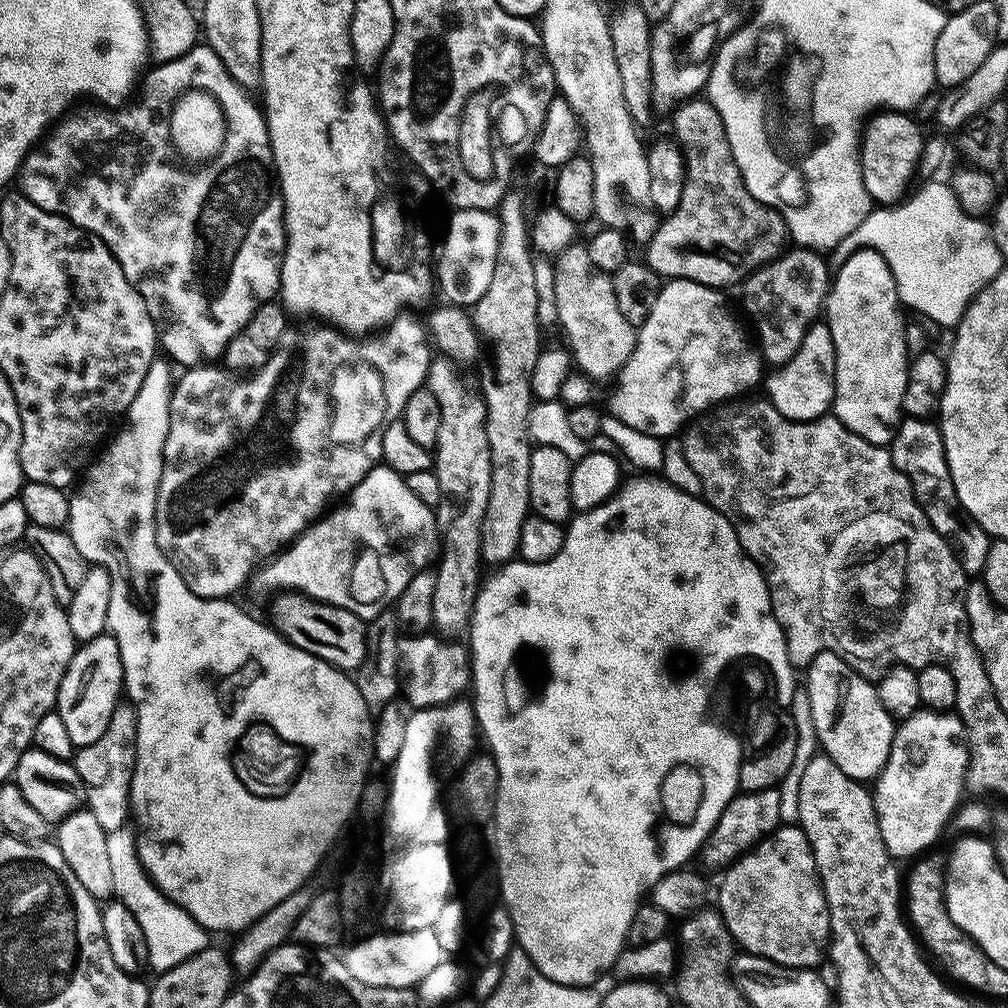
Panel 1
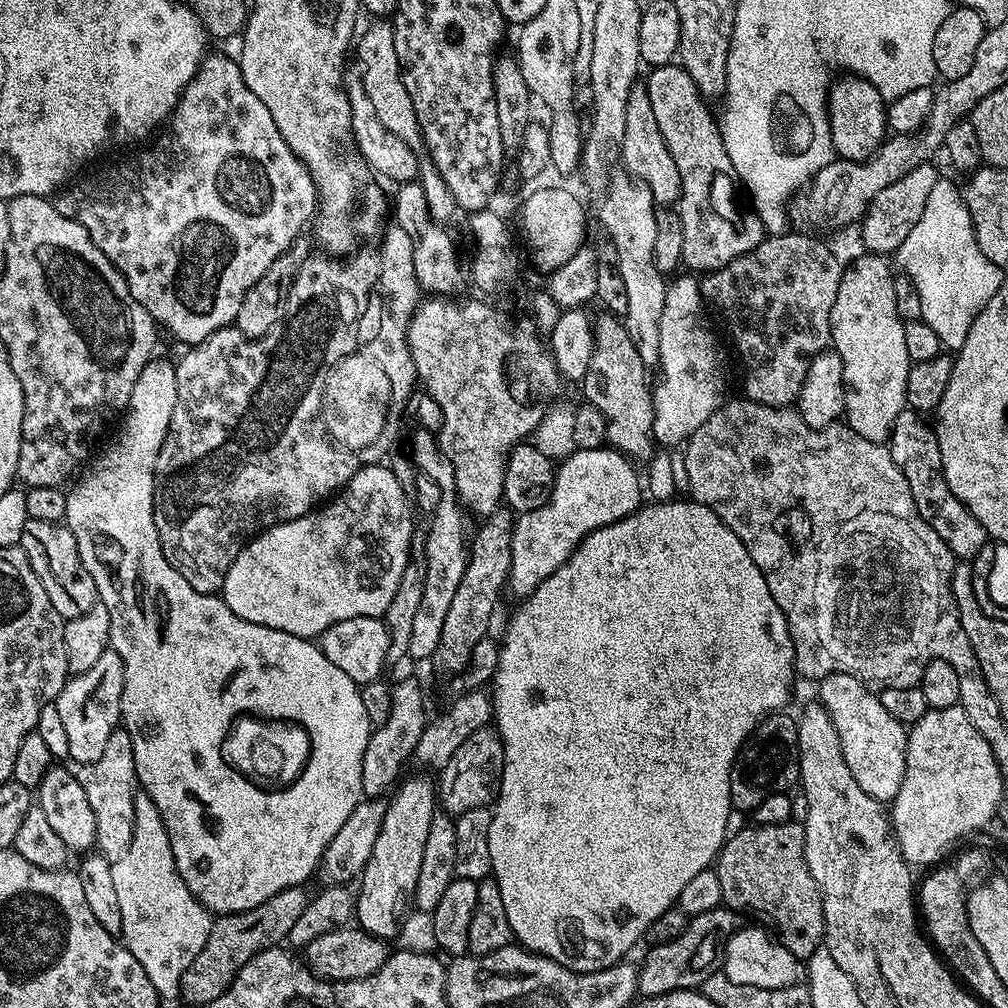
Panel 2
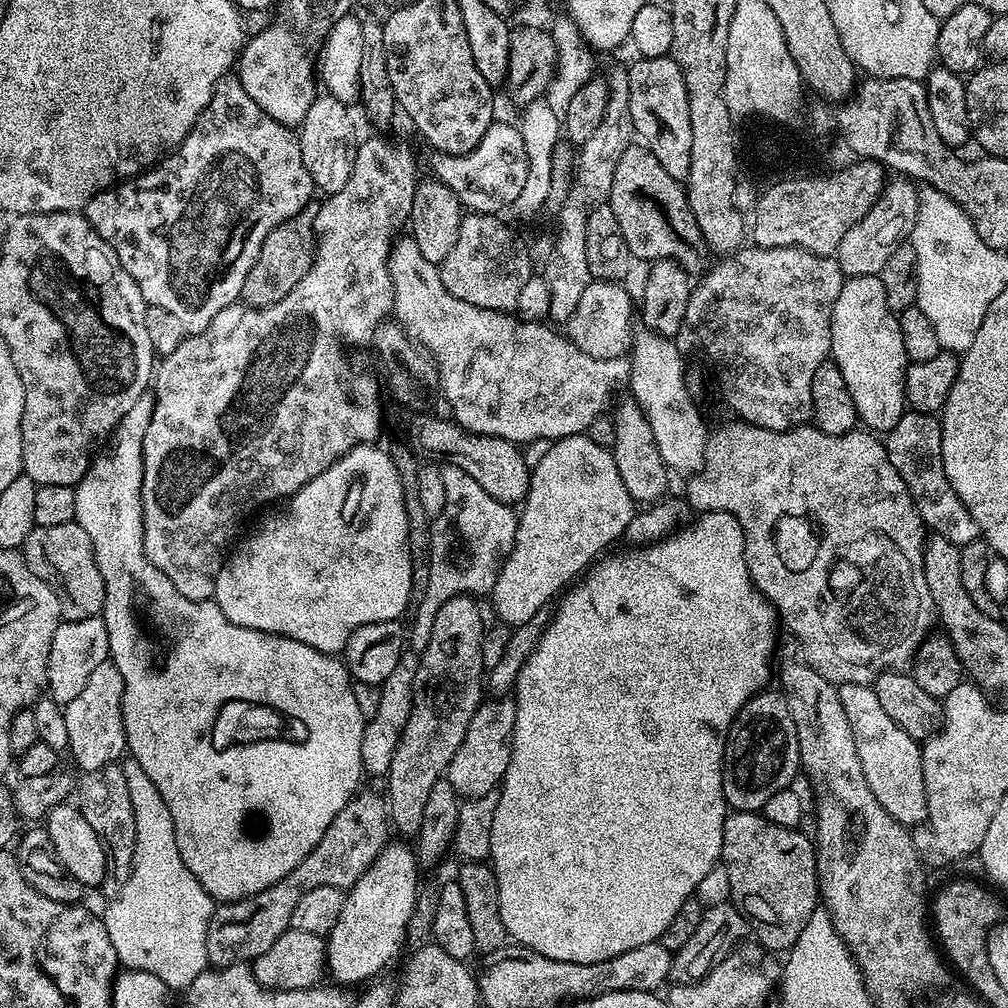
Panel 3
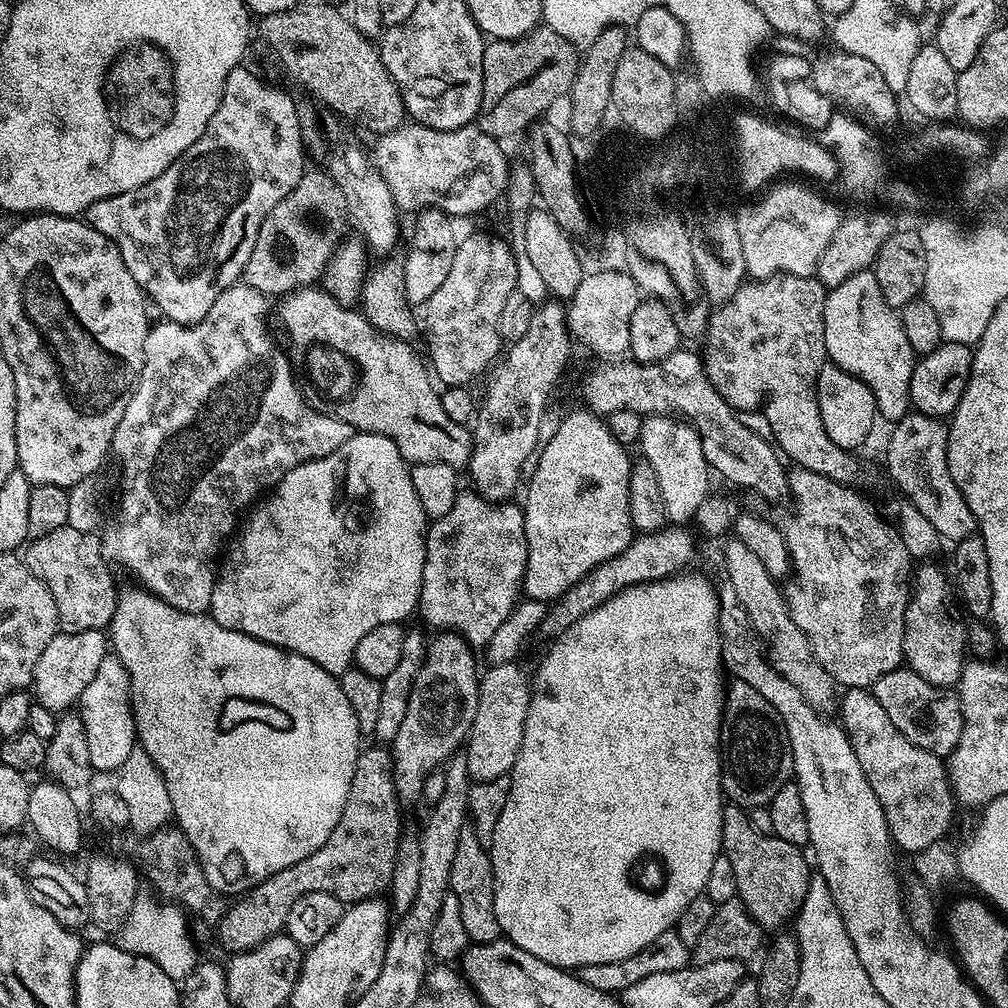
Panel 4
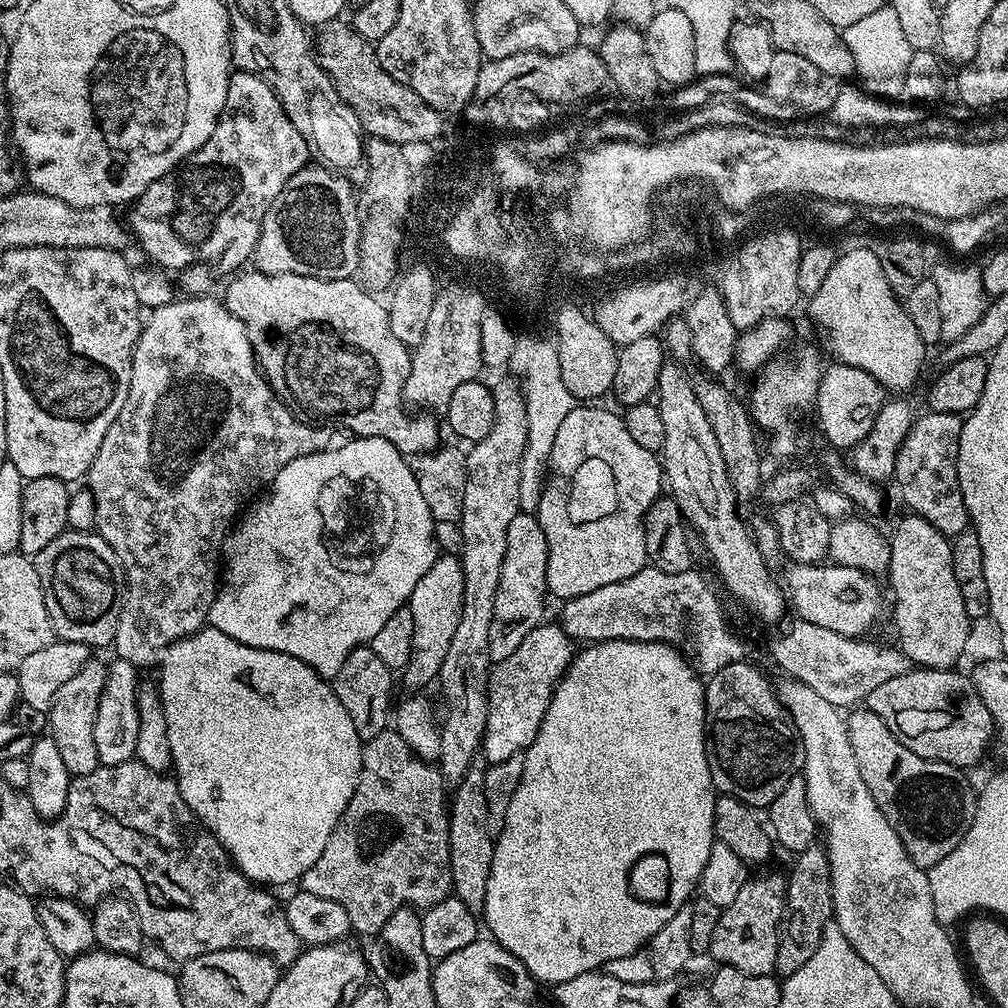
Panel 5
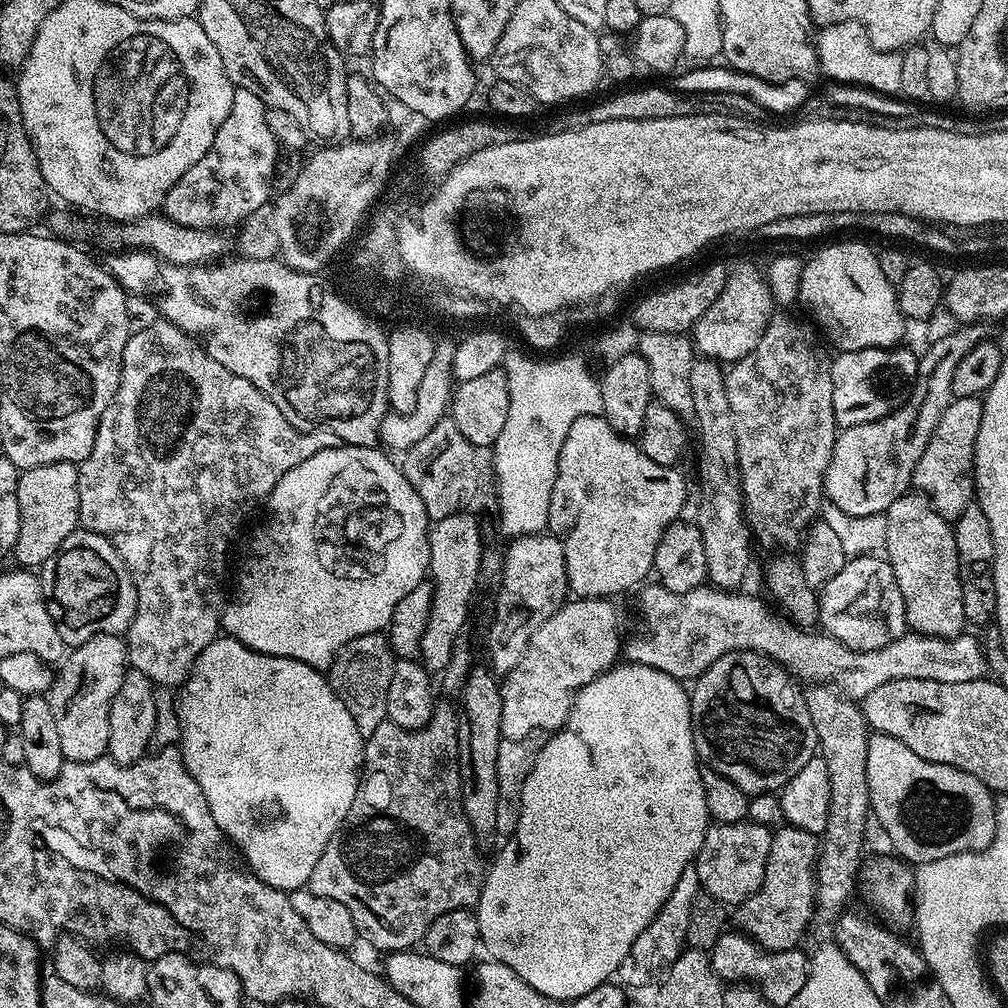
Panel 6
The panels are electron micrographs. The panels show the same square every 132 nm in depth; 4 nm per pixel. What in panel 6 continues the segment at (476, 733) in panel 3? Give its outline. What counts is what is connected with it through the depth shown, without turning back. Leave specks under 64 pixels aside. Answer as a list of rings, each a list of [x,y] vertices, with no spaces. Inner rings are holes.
[[[572,598],[534,630],[526,654],[500,684],[503,739],[521,740],[532,732],[551,734],[563,728],[577,692],[621,659],[620,612],[612,604],[608,598]]]

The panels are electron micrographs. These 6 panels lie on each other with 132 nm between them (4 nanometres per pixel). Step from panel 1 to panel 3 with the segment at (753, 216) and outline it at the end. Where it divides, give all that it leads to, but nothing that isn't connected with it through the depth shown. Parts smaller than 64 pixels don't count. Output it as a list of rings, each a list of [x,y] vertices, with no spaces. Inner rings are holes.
[[[671,55],[636,58],[627,69],[630,86],[628,119],[631,131],[641,136],[643,147],[648,148],[662,162],[670,178],[683,181],[690,170],[690,110],[686,98],[686,82],[682,82],[682,70]]]

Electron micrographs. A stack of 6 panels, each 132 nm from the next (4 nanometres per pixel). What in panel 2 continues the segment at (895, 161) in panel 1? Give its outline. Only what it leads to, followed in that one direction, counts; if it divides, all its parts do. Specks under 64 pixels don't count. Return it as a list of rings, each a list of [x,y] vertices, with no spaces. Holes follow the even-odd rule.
[[[844,74],[828,92],[828,121],[832,150],[842,160],[865,160],[880,149],[889,131],[888,110],[882,94],[861,76]]]

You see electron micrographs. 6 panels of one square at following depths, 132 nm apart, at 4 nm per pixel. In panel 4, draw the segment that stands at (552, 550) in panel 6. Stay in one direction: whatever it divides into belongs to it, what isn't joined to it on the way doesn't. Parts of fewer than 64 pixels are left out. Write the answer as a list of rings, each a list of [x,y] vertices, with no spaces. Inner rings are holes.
[[[475,490],[457,491],[454,506],[442,518],[431,521],[425,535],[426,562],[422,570],[422,590],[418,616],[432,630],[459,632],[473,649],[483,649],[497,632],[498,626],[515,610],[522,596],[528,543],[524,529],[524,509],[516,502],[493,502]]]

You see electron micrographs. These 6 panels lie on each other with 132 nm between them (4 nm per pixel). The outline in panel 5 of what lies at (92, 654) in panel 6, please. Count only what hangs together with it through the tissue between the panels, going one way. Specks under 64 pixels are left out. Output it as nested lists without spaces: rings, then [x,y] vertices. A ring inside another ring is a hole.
[[[96,658],[88,659],[82,670],[78,670],[78,674],[74,674],[74,678],[70,678],[70,682],[63,684],[58,689],[58,694],[52,696],[52,705],[47,710],[47,731],[58,745],[68,775],[73,778],[90,774],[95,768],[101,767],[98,749],[94,747],[94,722],[98,718],[98,702],[107,673],[108,669],[103,663],[100,665]]]

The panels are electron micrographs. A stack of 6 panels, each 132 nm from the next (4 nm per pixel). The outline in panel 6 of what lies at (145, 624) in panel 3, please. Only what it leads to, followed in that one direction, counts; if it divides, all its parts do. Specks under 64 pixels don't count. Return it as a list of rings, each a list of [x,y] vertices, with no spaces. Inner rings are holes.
[[[220,634],[192,663],[192,671],[178,692],[176,712],[181,726],[178,743],[180,755],[183,756],[186,770],[192,775],[194,782],[198,782],[200,793],[204,795],[210,812],[214,814],[214,822],[218,822],[224,835],[236,845],[240,855],[248,861],[248,867],[263,884],[285,890],[305,887],[314,866],[318,863],[318,858],[322,858],[322,850],[326,850],[326,842],[330,842],[330,838],[340,828],[340,823],[344,821],[354,802],[354,794],[360,785],[364,767],[365,737],[360,735],[358,726],[354,726],[350,710],[342,706],[342,698],[334,694],[327,675],[321,669],[306,666],[294,658],[255,652],[253,648],[247,648],[233,636]]]

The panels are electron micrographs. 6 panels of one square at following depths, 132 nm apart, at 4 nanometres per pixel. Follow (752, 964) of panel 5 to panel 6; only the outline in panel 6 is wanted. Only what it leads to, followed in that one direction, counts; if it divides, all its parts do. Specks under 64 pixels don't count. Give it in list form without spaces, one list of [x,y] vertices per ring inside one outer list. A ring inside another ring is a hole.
[[[783,827],[772,833],[762,886],[734,908],[735,927],[765,952],[785,952],[797,947],[808,923],[813,923],[816,910],[817,837],[806,830]]]

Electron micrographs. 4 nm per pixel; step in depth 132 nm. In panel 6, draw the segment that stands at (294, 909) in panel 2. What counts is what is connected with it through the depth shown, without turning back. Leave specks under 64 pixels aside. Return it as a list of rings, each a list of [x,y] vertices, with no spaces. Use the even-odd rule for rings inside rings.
[[[437,703],[430,722],[418,730],[406,730],[384,720],[364,741],[364,767],[354,802],[340,828],[326,842],[322,858],[310,874],[309,892],[334,898],[350,910],[361,941],[373,944],[380,954],[412,950],[423,941],[434,918],[450,910],[475,909],[486,875],[486,860],[480,857],[481,845],[464,813],[460,789],[460,747],[457,709]]]

